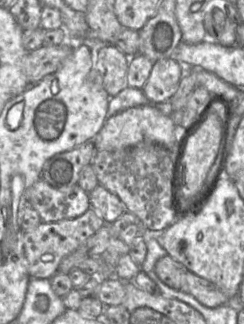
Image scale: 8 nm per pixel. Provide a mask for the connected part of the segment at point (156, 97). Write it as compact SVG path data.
M175 58L154 62L150 76L142 88L150 104L170 101L185 72L186 67Z

